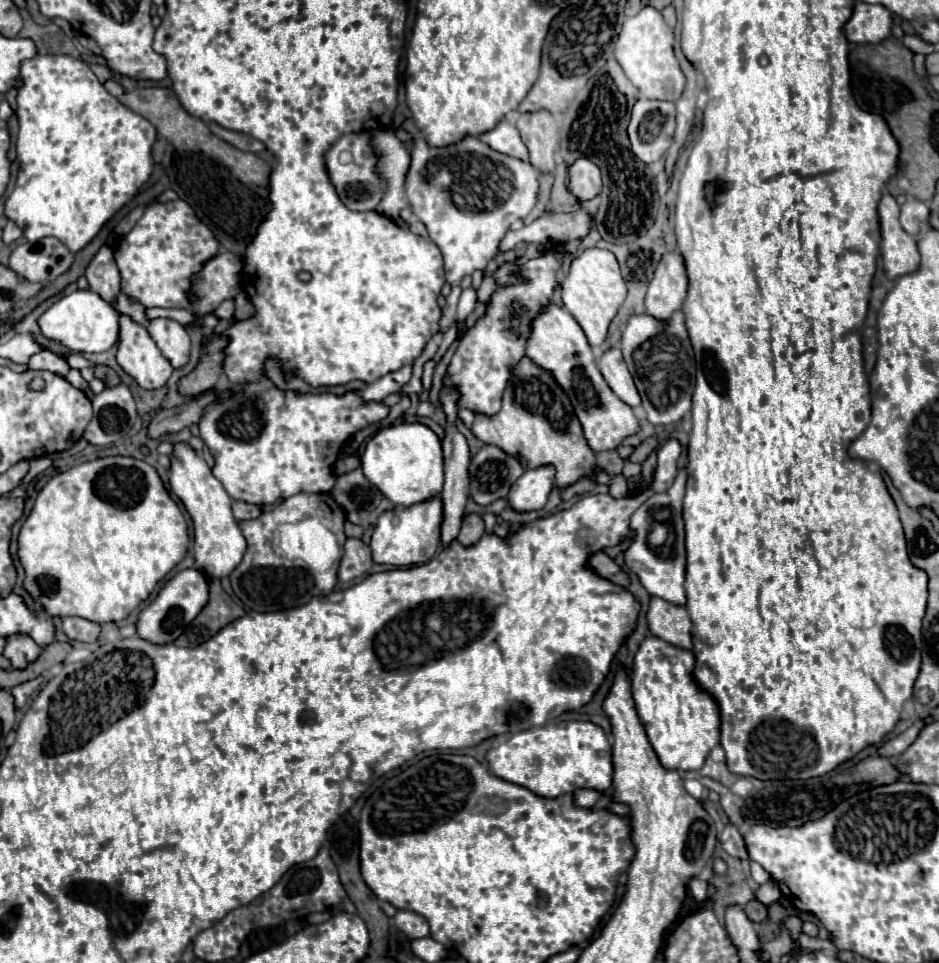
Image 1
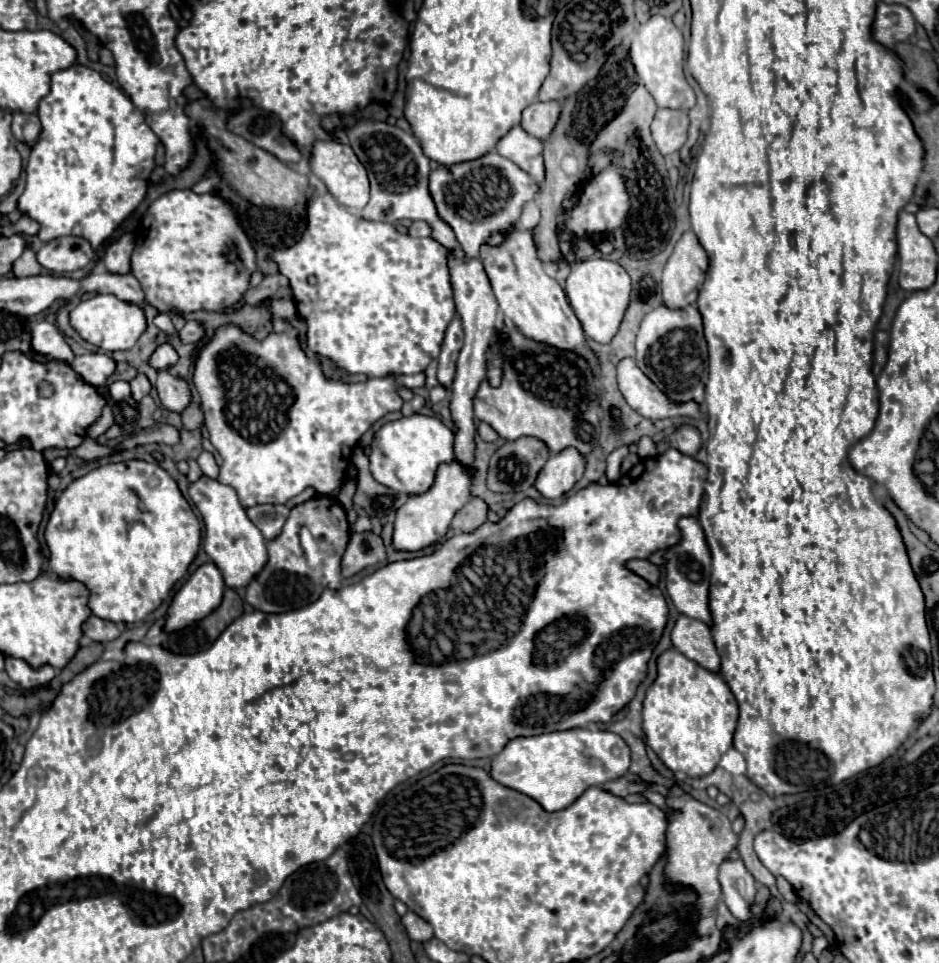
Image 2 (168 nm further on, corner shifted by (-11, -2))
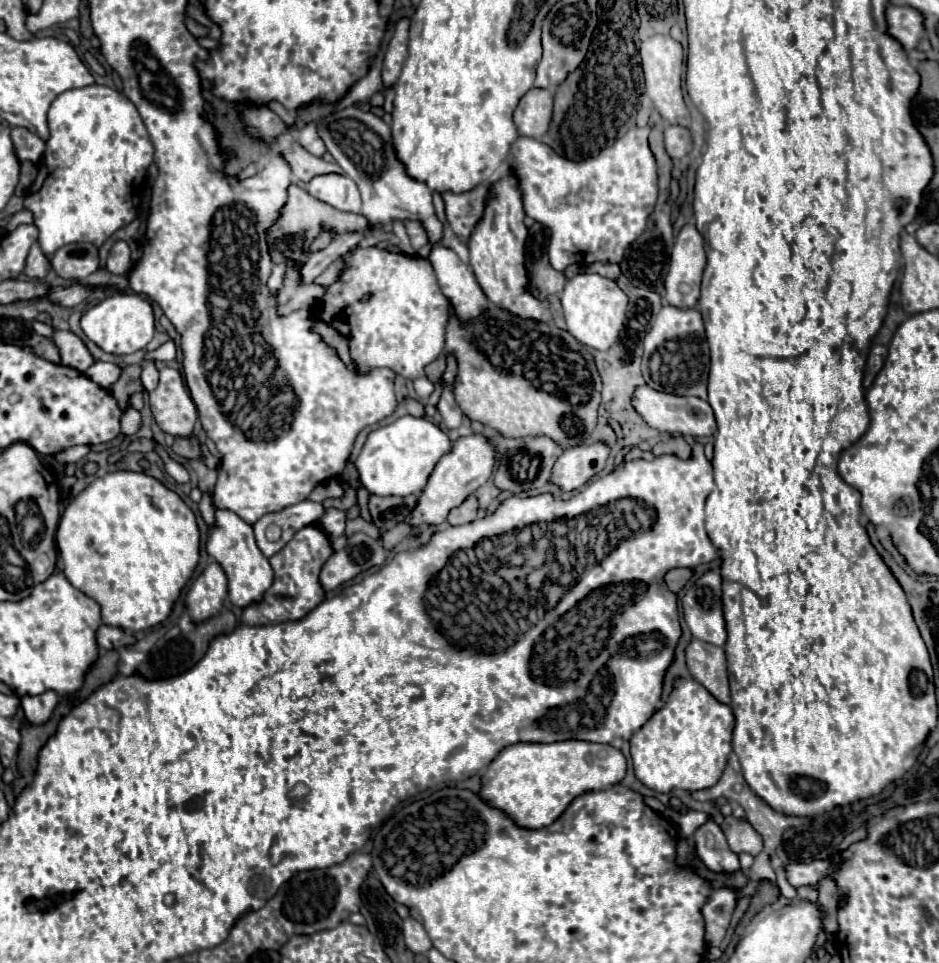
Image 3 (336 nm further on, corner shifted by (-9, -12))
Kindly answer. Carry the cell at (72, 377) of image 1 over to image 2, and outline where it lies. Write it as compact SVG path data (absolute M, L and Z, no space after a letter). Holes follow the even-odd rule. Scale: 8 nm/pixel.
M107 405L105 409L103 409L103 415L87 429L87 437L91 437L91 439L97 439L99 435L103 435L103 433L107 433L107 429L113 425L113 413L111 413L111 407Z

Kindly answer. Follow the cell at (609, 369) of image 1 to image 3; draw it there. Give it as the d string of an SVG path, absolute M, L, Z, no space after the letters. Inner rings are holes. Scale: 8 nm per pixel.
M647 385L635 387L631 395L633 409L645 419L645 423L657 431L665 433L681 433L681 435L693 435L693 437L709 437L715 433L717 425L713 419L713 411L707 401L697 397L677 397L677 395L665 395L661 391L653 391Z

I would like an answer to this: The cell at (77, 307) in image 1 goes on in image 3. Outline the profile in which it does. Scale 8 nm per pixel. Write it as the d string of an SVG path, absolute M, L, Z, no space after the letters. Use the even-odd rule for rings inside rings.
M135 293L111 295L83 313L81 329L105 353L129 355L139 349L145 349L145 345L153 339L153 331L155 331L153 309L149 301L145 301L141 295L135 295Z

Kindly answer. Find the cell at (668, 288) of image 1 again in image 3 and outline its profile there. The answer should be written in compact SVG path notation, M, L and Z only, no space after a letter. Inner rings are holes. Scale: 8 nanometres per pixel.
M685 225L677 235L671 267L665 277L665 299L679 309L691 309L699 301L701 275L705 269L705 243L693 225Z

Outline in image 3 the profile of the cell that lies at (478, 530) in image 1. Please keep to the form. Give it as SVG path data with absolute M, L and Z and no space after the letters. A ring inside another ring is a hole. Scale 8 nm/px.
M469 495L469 499L465 499L465 503L457 509L453 509L447 517L449 525L465 525L477 519L477 511L479 511L479 503L475 495Z

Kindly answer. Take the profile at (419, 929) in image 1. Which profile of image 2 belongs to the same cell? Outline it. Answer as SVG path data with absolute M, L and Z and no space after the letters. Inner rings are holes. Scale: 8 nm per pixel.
M407 911L407 915L401 917L401 921L403 921L405 929L407 929L407 935L409 935L413 941L425 943L425 941L433 939L433 929L431 929L431 925L429 925L425 919L421 919L417 913Z

